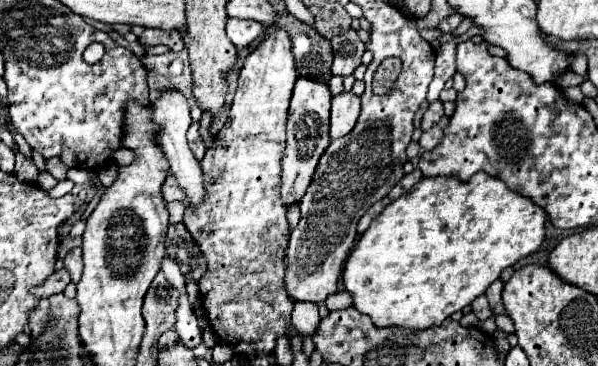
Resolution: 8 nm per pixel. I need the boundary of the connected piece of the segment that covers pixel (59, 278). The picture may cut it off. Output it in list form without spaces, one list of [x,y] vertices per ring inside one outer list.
[[[60,269],[60,271],[52,273],[52,275],[46,279],[44,285],[32,289],[32,293],[38,295],[38,297],[50,297],[50,295],[54,295],[54,293],[64,291],[64,287],[66,287],[68,283],[70,283],[70,273],[68,273],[66,269]]]

